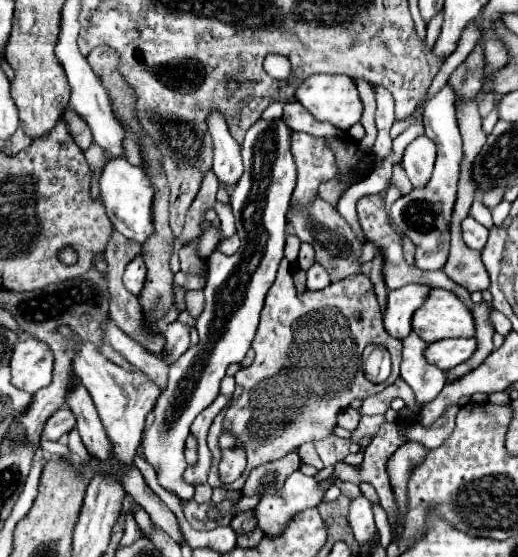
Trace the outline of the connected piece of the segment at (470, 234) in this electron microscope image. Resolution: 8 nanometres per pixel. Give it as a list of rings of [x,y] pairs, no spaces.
[[[468,216],[466,220],[462,220],[462,236],[470,248],[482,250],[488,238],[488,230],[482,224],[478,224],[472,216]]]

